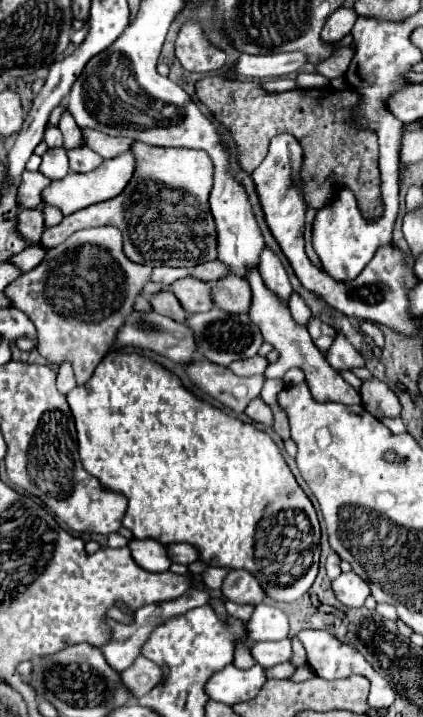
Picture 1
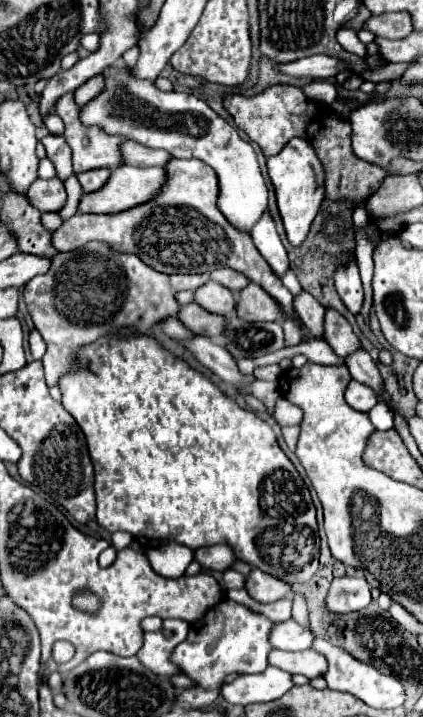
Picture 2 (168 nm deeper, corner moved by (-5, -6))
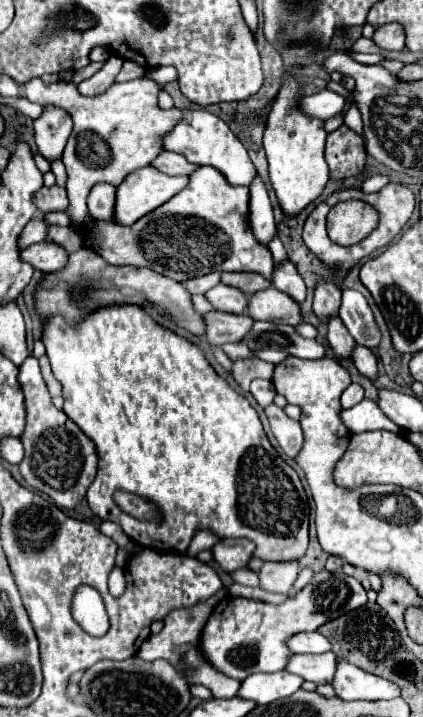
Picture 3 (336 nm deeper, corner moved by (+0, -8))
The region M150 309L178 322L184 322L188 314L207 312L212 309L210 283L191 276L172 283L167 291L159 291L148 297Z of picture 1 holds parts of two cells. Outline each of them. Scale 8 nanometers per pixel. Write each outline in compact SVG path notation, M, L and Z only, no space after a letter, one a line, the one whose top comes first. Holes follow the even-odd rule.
M186 276L172 283L169 289L178 299L187 315L207 312L214 306L210 283Z
M170 289L159 291L155 295L148 297L148 302L151 305L150 309L155 313L160 313L160 315L165 315L178 322L186 320L186 312Z

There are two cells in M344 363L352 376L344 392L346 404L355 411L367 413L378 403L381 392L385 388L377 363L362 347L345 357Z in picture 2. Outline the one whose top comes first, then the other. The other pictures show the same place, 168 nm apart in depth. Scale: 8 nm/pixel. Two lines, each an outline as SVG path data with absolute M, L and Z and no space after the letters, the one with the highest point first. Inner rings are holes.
M362 348L354 351L344 358L344 363L348 368L352 380L371 387L377 396L381 396L381 392L385 388L384 380L380 375L377 363L372 360L369 352Z
M350 380L346 392L344 392L344 398L346 404L350 405L352 409L363 413L367 413L369 409L372 409L372 406L376 405L380 399L371 387L367 387L367 385L356 380Z

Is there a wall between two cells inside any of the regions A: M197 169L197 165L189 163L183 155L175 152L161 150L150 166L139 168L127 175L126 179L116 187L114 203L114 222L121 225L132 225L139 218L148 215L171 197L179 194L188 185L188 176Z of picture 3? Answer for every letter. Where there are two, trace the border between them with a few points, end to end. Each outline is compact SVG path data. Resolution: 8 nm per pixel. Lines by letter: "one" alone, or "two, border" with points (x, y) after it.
A: two, border (150, 166), (167, 174), (187, 176)

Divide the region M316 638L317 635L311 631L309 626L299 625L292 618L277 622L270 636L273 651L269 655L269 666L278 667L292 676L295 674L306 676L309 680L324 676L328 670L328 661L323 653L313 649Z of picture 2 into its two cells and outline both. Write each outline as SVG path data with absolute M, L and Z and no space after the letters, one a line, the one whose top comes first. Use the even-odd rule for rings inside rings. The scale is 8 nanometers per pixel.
M291 618L275 624L270 641L273 649L293 652L313 649L316 638L309 626L299 625Z
M273 649L269 655L269 666L278 667L292 676L299 674L312 680L325 675L328 661L323 653L314 649L293 652Z

